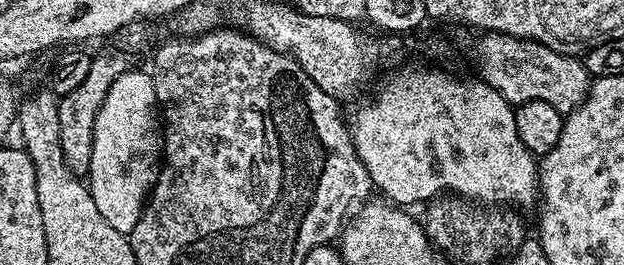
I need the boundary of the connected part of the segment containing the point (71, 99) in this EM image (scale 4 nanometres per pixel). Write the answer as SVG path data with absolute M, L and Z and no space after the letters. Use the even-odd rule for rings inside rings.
M97 53L90 64L90 72L86 75L86 80L82 80L82 84L78 84L74 92L63 95L56 103L62 156L69 169L77 176L87 175L90 168L94 144L94 120L98 116L98 108L102 108L102 100L106 100L106 92L110 92L110 84L114 84L118 76L122 76L130 69L130 62L124 59L127 57L123 53L115 53L100 55Z

